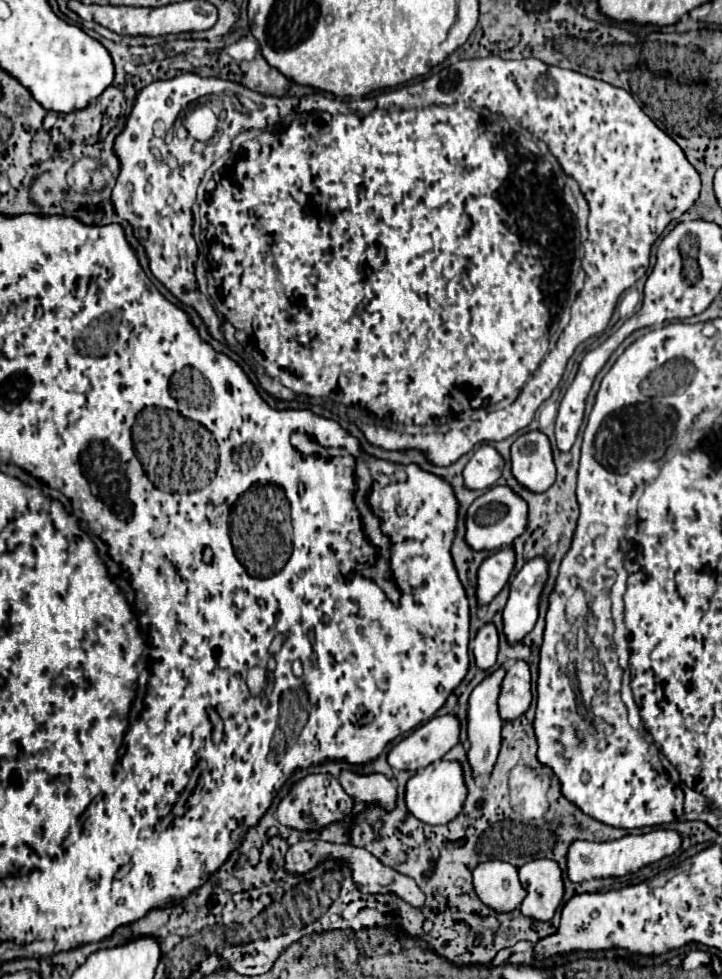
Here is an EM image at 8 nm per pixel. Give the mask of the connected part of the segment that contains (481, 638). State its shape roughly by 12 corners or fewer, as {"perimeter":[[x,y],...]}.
{"perimeter":[[483,625],[473,639],[477,669],[495,665],[499,633]]}

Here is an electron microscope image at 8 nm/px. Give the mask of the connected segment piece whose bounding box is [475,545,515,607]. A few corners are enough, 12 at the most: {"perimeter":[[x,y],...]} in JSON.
{"perimeter":[[509,547],[477,571],[477,605],[487,607],[505,587],[515,555]]}

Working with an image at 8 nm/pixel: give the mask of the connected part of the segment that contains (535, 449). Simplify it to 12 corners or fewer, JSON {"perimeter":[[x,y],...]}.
{"perimeter":[[541,431],[511,445],[511,473],[531,493],[555,483]]}

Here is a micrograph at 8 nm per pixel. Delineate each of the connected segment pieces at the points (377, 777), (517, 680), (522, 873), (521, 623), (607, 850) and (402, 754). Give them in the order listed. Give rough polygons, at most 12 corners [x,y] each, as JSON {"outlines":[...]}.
{"outlines":[[[343,769],[341,787],[355,801],[395,807],[395,783],[383,773]],[[525,661],[505,667],[499,695],[503,721],[517,719],[531,703]],[[559,865],[519,867],[527,891],[521,913],[549,921],[563,899]],[[535,557],[511,583],[503,635],[517,645],[537,621],[547,561]],[[671,829],[573,841],[567,877],[621,877],[673,855]],[[455,715],[433,717],[387,753],[397,771],[417,771],[459,741]]]}

